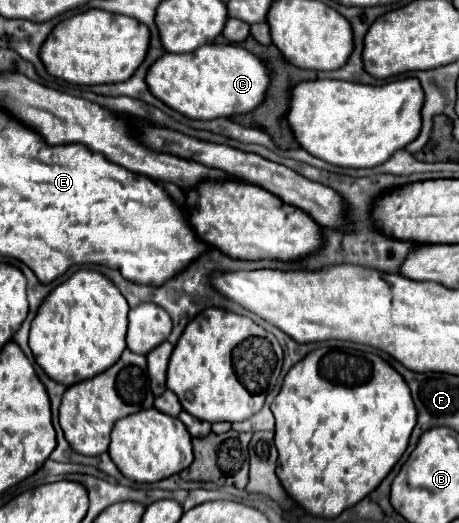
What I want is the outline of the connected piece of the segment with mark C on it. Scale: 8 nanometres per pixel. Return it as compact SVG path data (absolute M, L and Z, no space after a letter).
M205 44L191 54L167 52L149 68L145 80L153 96L193 120L253 112L263 104L271 84L267 66L255 54L235 44Z

